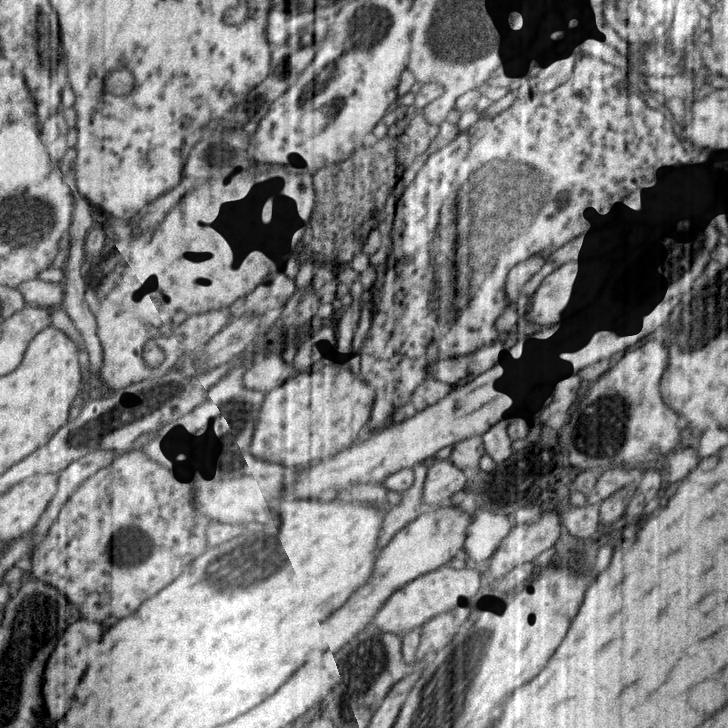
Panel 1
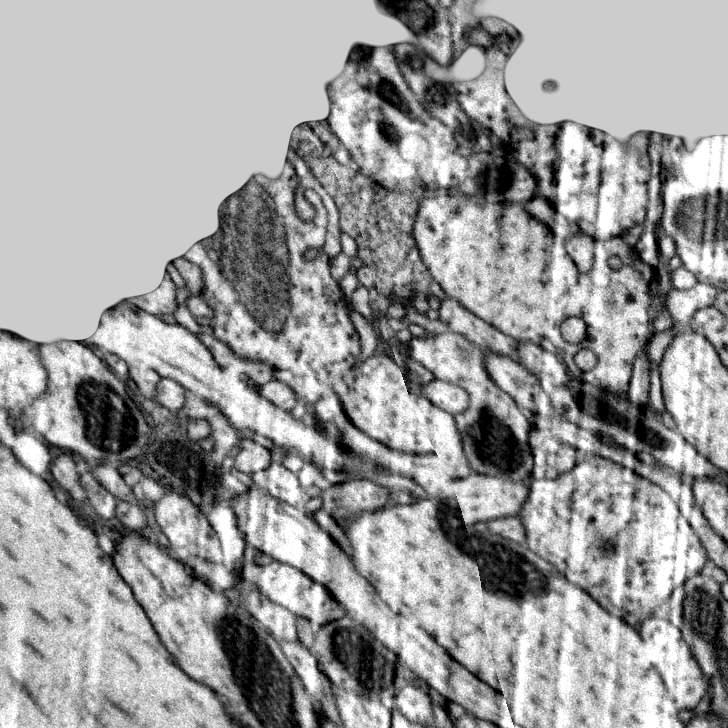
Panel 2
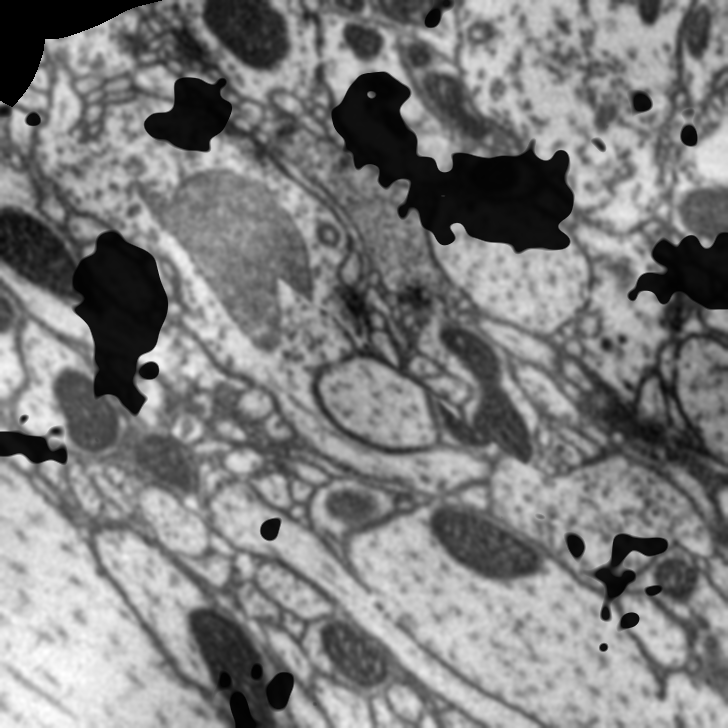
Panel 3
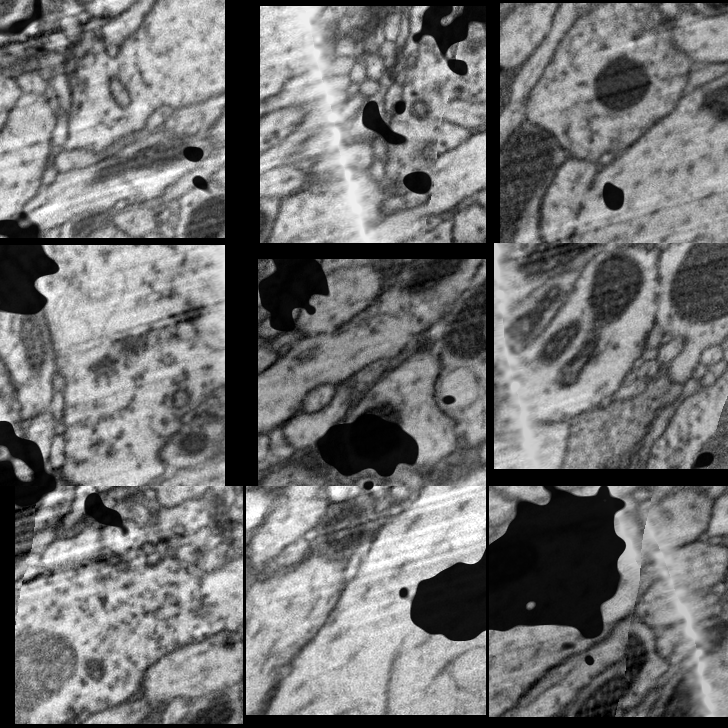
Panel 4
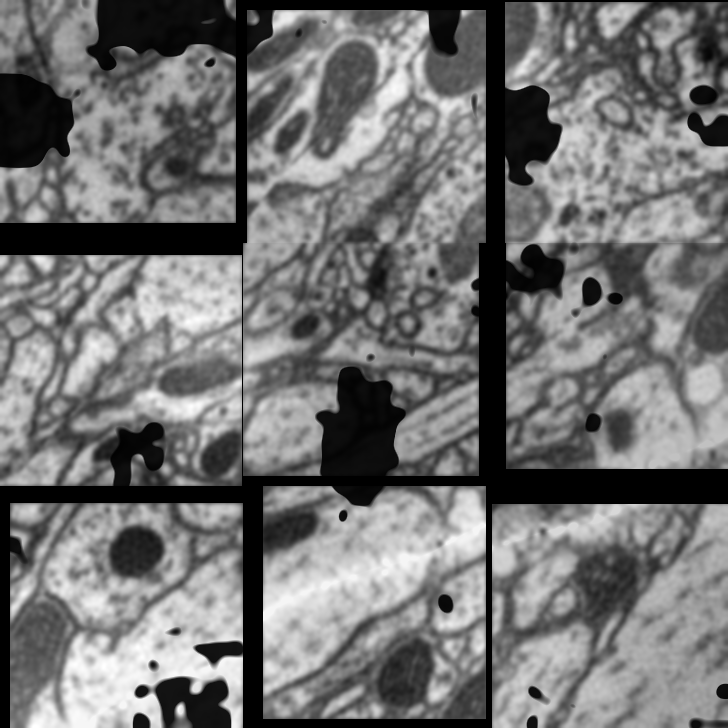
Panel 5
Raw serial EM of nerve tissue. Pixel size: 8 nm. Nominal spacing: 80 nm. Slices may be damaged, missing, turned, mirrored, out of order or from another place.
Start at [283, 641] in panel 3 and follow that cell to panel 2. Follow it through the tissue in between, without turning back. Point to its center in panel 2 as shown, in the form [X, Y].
[319, 688]

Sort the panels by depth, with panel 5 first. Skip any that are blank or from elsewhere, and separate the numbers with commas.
5, 4, 1, 2, 3

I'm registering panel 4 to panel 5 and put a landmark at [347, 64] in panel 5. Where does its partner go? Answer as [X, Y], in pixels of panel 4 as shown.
[609, 279]

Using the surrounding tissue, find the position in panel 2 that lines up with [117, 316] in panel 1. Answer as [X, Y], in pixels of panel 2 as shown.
[621, 318]

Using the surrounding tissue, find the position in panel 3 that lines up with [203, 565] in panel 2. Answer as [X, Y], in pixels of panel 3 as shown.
[191, 568]

